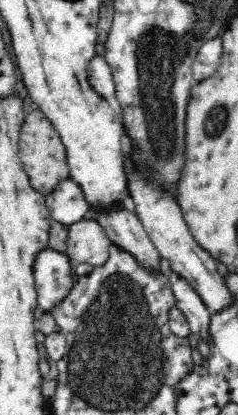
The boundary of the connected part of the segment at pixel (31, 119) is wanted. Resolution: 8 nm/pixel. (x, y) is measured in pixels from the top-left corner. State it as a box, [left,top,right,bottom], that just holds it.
[18,110,70,195]

